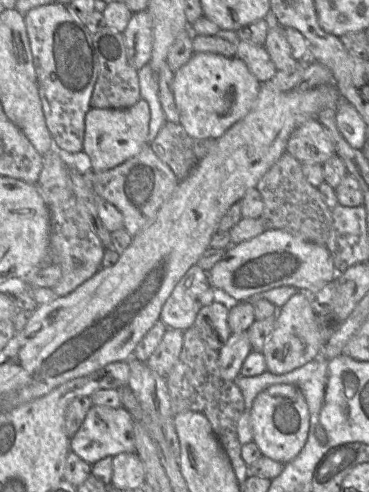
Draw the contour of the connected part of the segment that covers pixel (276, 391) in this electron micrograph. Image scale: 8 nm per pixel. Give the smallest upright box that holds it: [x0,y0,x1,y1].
[250,384,310,464]

